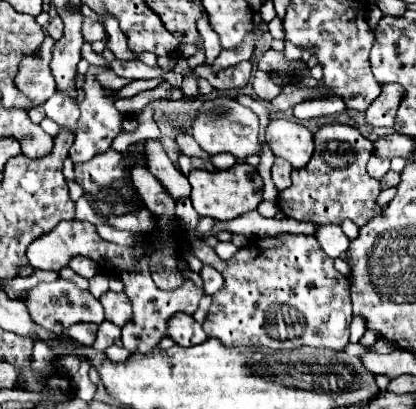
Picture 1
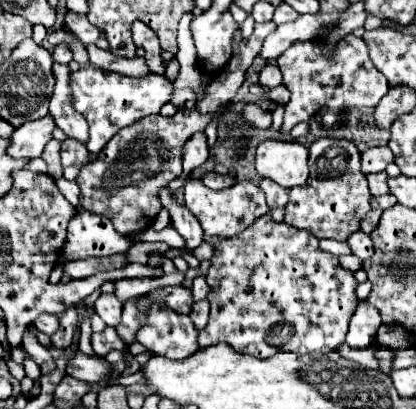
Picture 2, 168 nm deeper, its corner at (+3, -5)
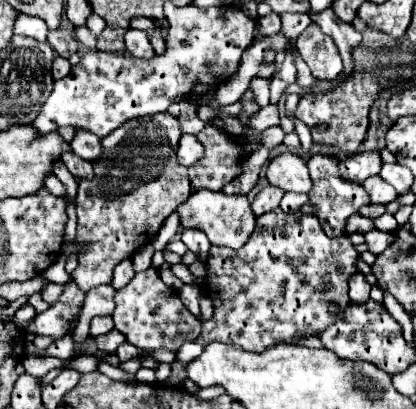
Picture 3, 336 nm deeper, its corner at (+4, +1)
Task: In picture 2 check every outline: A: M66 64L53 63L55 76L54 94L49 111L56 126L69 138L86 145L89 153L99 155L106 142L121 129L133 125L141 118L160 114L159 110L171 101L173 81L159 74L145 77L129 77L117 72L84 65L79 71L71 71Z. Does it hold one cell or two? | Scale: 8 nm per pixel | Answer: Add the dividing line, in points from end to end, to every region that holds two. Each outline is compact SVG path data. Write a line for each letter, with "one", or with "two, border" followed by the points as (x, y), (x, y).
A: two, border (71, 71), (68, 75), (69, 104), (87, 122), (88, 139), (86, 145)

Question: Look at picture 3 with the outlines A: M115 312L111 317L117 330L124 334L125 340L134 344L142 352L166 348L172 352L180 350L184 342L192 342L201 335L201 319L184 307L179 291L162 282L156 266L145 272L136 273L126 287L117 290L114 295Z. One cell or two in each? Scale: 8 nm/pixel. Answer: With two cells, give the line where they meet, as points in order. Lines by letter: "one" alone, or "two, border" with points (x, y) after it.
A: one

